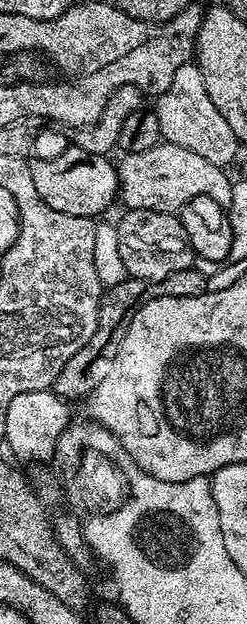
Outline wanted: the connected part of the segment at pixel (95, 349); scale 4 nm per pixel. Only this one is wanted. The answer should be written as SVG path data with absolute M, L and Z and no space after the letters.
M192 266L185 270L177 270L177 274L169 274L164 280L133 280L126 279L112 283L104 291L100 302L99 325L93 338L87 345L82 346L69 362L65 362L64 369L55 380L53 391L55 395L68 402L82 401L90 396L105 374L109 374L109 366L113 366L113 358L117 358L117 350L121 350L121 342L125 339L125 330L129 330L129 322L133 322L133 314L140 304L149 302L153 298L168 296L169 298L193 298L207 291L207 276L198 272L198 267Z

